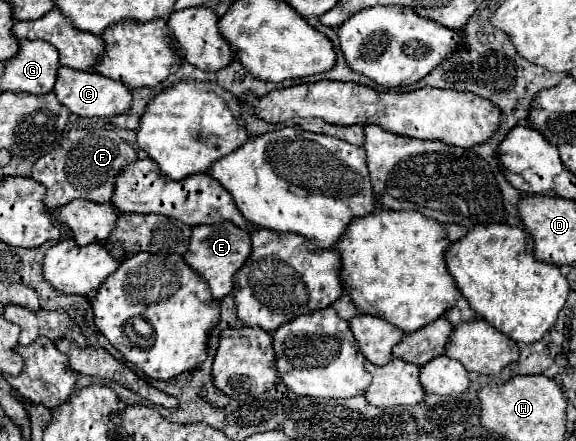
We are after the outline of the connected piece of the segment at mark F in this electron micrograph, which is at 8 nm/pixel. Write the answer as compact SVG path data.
M76 128L74 136L64 138L58 148L54 148L44 158L36 160L36 164L32 166L32 178L46 188L44 204L48 208L64 206L64 204L68 204L68 202L72 202L76 198L90 200L90 202L108 202L110 196L112 196L112 190L114 190L114 178L116 178L116 174L120 174L120 170L124 170L124 166L128 166L128 164L132 164L136 160L138 160L138 152L132 146L128 146L114 130Z

